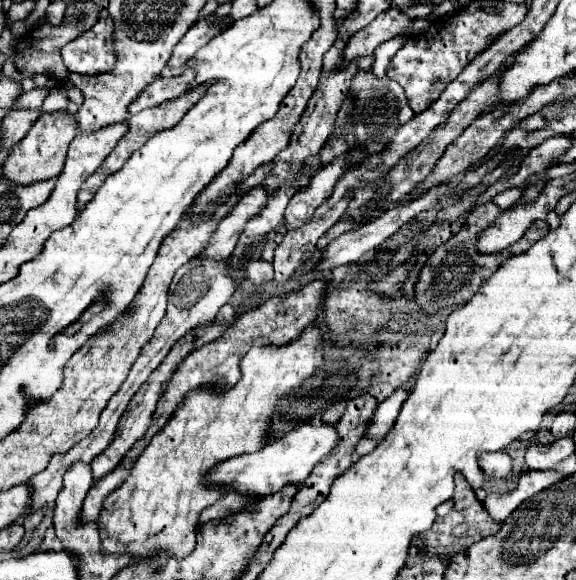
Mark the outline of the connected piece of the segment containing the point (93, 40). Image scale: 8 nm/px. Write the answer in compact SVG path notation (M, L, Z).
M96 22L86 34L62 48L62 60L70 72L112 72L116 54L112 48L112 22Z

